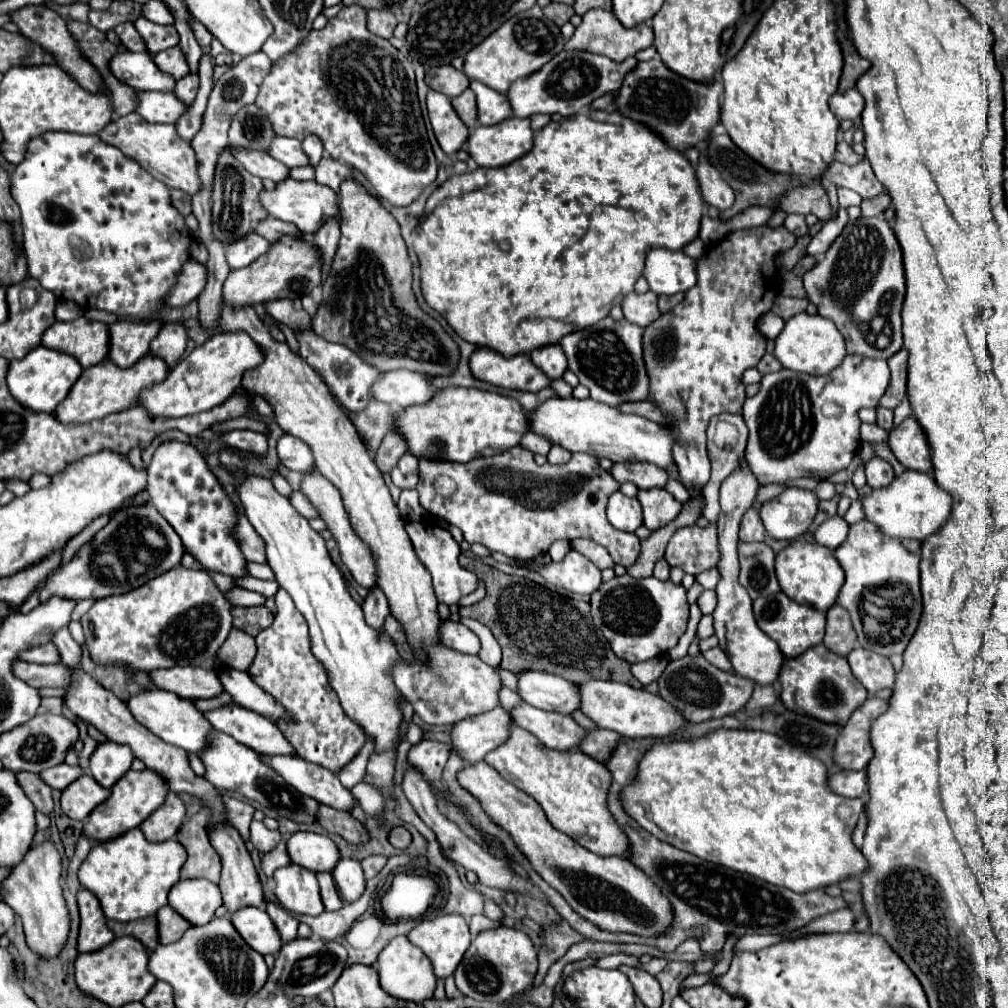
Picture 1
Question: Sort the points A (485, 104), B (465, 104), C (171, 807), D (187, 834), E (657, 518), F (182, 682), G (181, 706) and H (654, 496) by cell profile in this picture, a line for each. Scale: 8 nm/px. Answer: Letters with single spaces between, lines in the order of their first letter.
A
B
C
D
E H
F
G

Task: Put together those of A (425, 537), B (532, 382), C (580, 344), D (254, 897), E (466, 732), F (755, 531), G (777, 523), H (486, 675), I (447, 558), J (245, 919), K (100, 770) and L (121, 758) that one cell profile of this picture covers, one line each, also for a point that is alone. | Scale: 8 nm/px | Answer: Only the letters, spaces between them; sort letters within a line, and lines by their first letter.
A I
B
C
D
E
F
G
H
J
K L

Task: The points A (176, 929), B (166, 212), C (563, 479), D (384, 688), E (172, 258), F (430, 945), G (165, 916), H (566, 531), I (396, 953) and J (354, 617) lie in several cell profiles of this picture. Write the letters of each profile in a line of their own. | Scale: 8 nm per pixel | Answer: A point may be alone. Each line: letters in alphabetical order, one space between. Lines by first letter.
A G
B E
C H
D J
F
I

